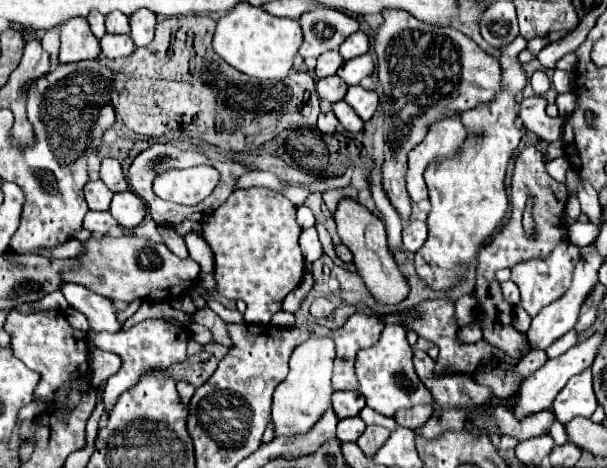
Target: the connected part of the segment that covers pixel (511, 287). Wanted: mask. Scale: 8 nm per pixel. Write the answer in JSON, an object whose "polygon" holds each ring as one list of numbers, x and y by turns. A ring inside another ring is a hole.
{"polygon":[[510,280,501,283,503,297,513,306,518,305,520,301,520,293,518,287]]}

